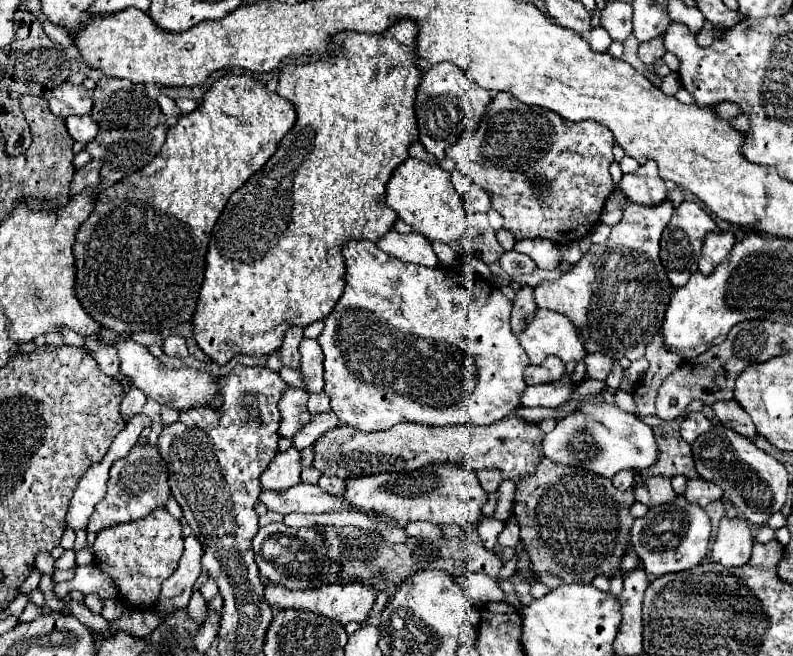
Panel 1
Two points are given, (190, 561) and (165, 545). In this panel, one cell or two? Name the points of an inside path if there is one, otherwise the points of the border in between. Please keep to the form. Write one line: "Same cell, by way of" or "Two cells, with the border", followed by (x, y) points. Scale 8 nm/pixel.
Two cells, with the border (154, 611), (160, 596), (162, 583), (176, 570), (177, 562), (183, 553), (185, 538)

